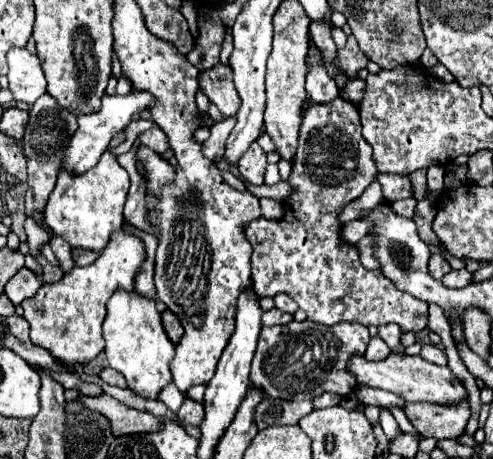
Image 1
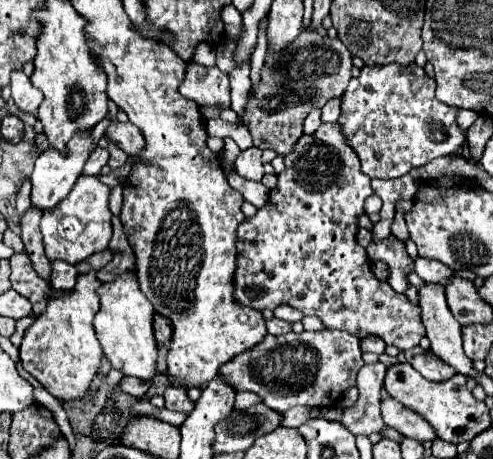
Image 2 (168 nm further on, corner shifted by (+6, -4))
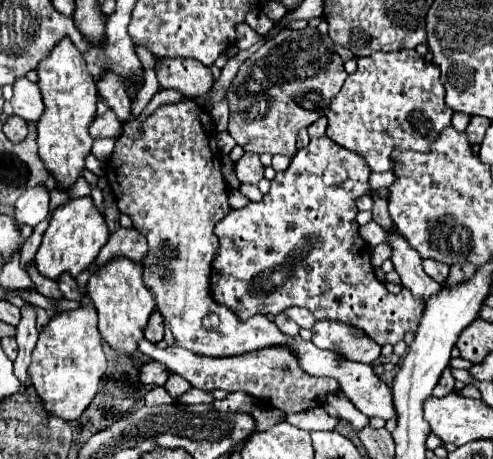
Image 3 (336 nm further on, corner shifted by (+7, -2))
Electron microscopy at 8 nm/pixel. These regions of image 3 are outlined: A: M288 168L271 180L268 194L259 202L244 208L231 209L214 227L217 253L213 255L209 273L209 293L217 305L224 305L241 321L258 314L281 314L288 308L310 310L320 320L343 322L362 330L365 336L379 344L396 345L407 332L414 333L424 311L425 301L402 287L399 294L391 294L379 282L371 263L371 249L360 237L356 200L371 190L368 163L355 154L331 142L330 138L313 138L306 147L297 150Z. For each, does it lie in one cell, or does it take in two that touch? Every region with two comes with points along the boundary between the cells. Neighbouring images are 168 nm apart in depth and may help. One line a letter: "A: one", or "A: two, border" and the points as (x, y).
A: one

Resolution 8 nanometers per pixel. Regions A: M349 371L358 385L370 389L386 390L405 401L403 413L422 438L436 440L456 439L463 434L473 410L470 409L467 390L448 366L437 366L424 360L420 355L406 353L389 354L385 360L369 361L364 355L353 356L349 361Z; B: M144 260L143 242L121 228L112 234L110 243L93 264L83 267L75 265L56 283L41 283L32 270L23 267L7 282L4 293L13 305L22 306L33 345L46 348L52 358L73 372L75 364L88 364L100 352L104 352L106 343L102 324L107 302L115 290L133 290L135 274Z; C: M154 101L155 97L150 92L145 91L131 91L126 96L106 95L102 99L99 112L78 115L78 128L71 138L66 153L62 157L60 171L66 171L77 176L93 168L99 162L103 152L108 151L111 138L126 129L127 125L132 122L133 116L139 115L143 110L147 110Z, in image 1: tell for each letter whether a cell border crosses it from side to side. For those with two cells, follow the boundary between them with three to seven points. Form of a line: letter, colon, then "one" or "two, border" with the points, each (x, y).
A: two, border (467, 399), (464, 398), (454, 404), (405, 401)
B: two, border (42, 283), (33, 297), (25, 299), (20, 304)
C: one

